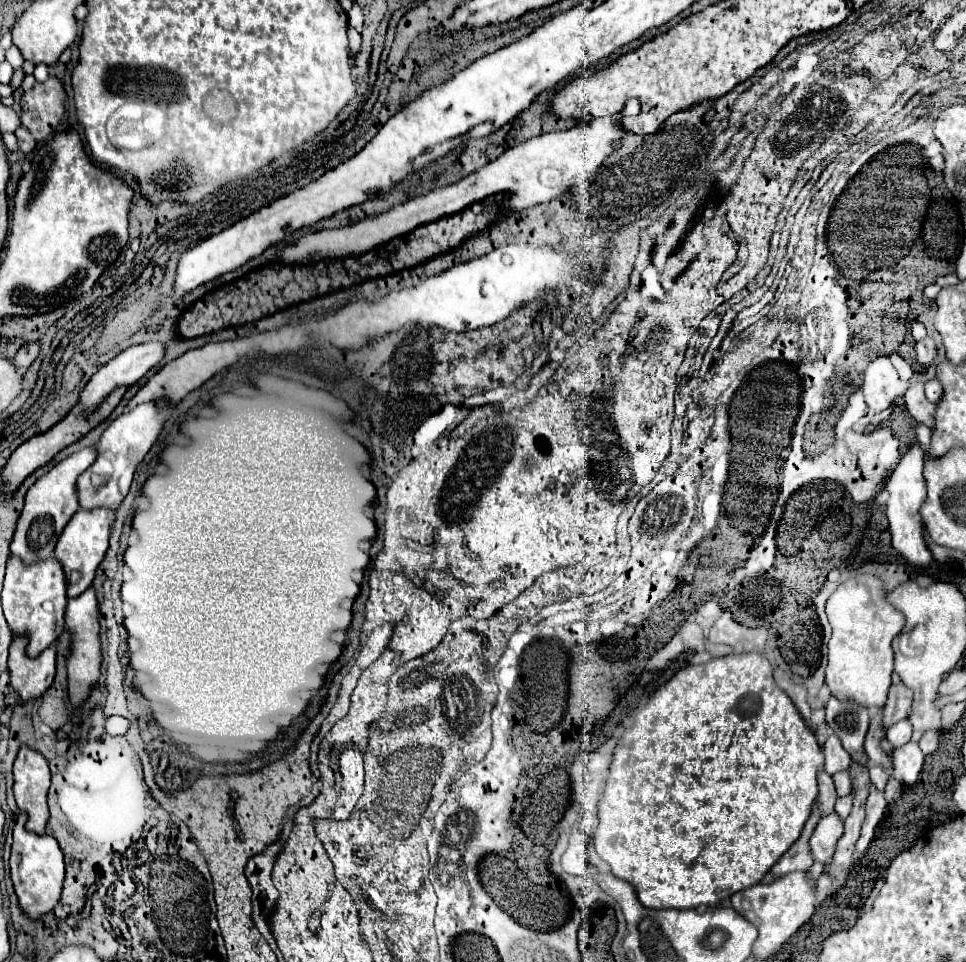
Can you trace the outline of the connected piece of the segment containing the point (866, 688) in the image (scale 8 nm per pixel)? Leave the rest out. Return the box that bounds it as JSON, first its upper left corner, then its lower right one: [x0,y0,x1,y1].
[825,576,905,708]

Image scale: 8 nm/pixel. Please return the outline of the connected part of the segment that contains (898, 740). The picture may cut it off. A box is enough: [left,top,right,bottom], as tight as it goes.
[887,720,913,748]

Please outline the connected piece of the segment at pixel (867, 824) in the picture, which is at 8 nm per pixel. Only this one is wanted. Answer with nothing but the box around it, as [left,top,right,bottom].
[855,786,887,856]

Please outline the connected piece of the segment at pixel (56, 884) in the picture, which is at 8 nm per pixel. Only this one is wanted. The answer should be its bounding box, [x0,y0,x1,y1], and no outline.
[11,812,65,918]

